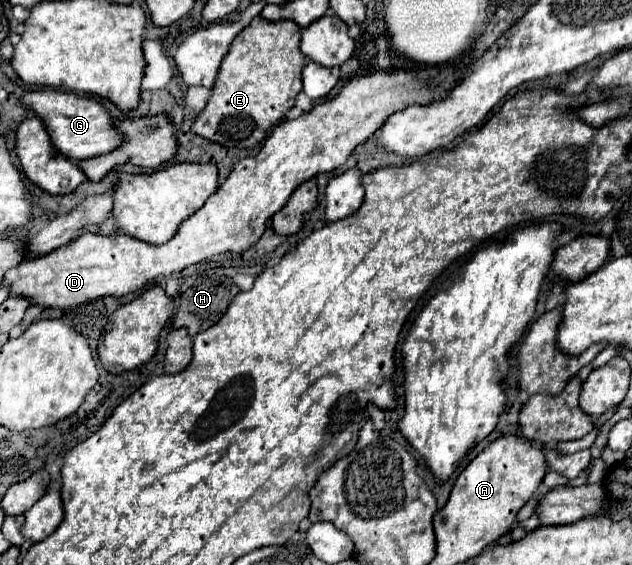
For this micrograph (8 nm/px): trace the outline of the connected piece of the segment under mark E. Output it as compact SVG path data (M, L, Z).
M262 16L254 18L238 38L234 38L230 46L230 54L226 54L222 62L222 70L218 72L218 82L212 90L212 96L206 104L206 108L198 114L198 118L192 124L192 132L208 138L212 142L218 142L228 148L256 148L272 126L276 126L288 110L294 108L296 96L302 90L302 70L306 66L306 56L300 50L300 28L290 20L278 20L270 22Z

